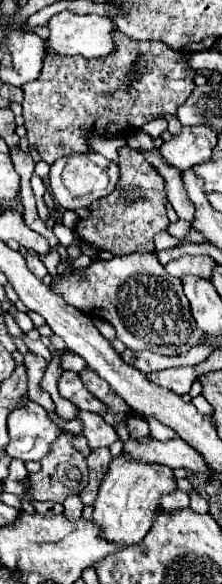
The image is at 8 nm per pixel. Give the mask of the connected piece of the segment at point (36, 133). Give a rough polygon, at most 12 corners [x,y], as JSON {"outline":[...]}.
{"outline":[[116,31],[104,59],[46,57],[22,85],[52,165],[176,115],[196,71]]}

